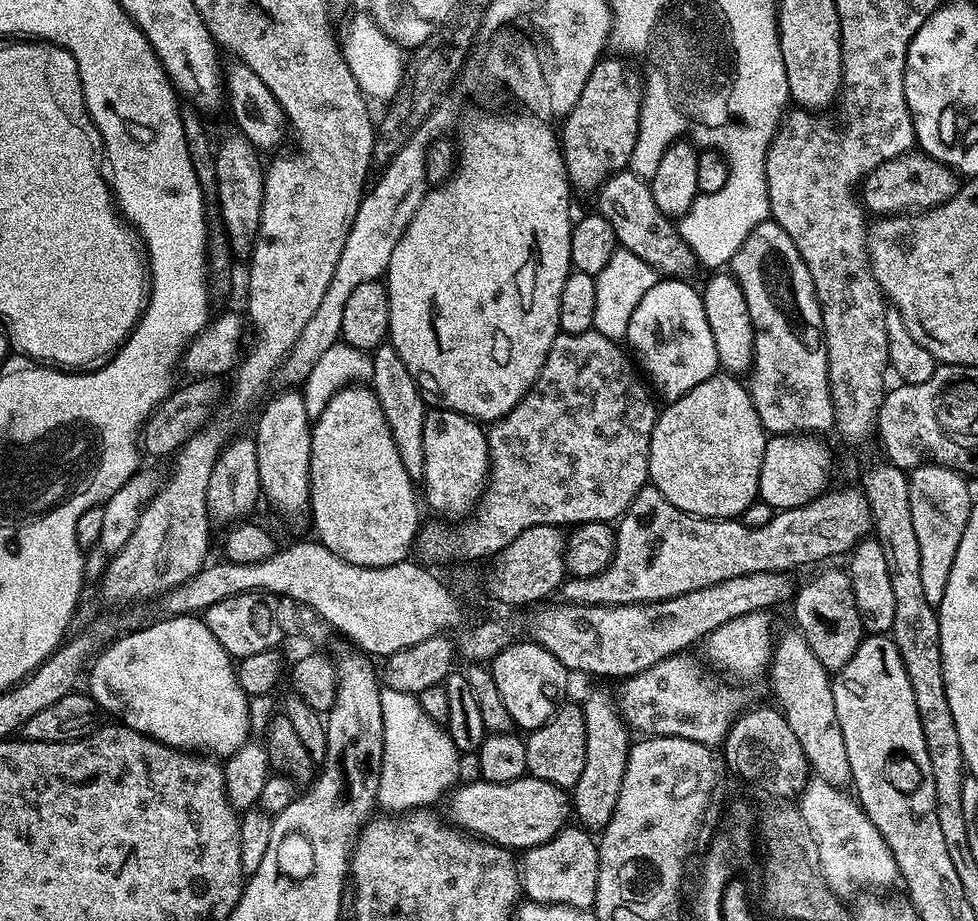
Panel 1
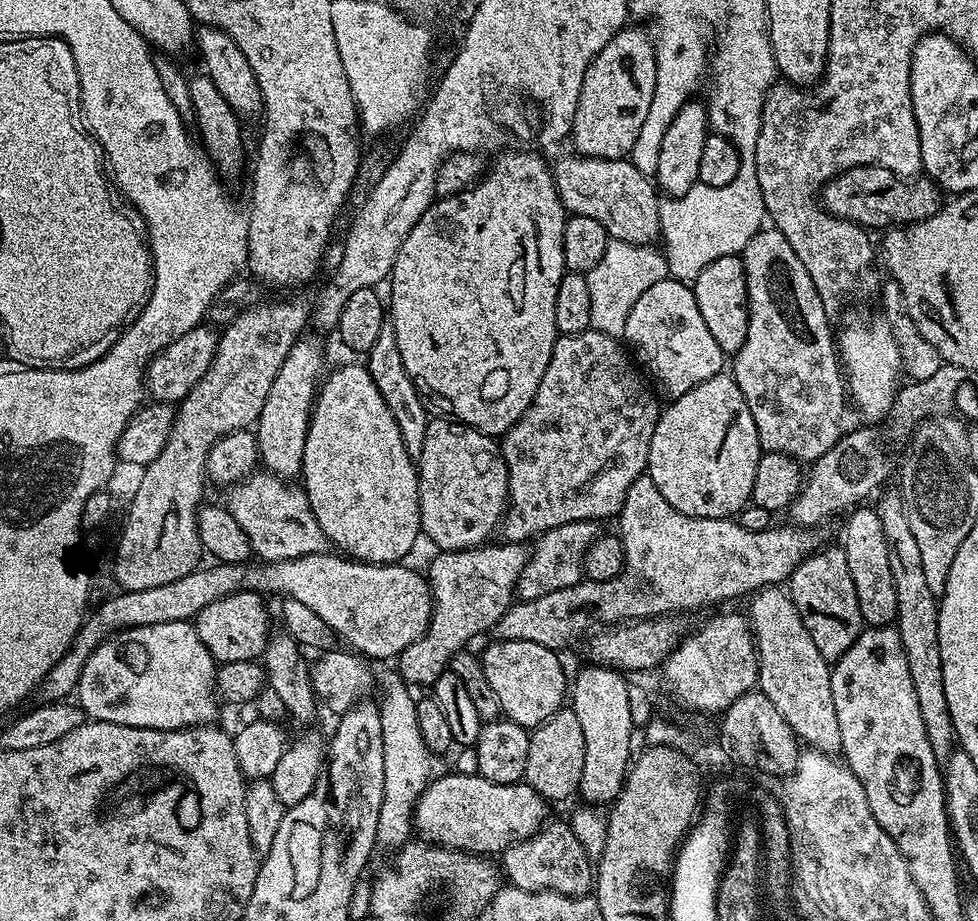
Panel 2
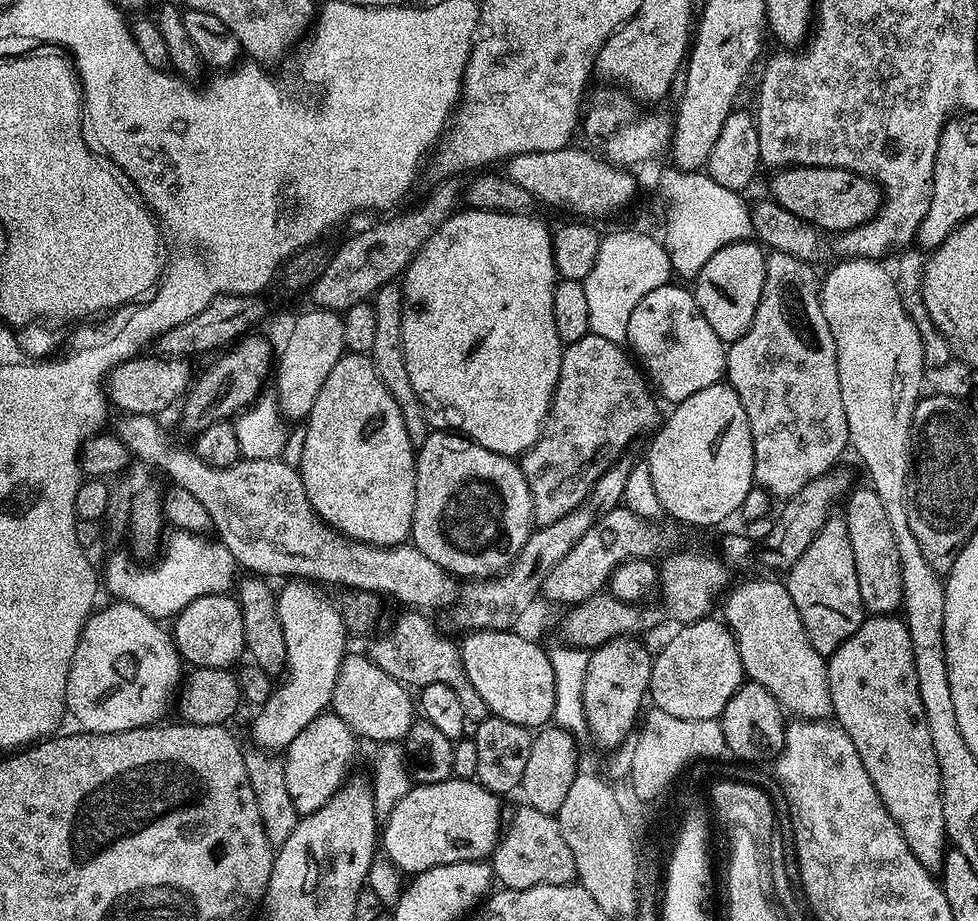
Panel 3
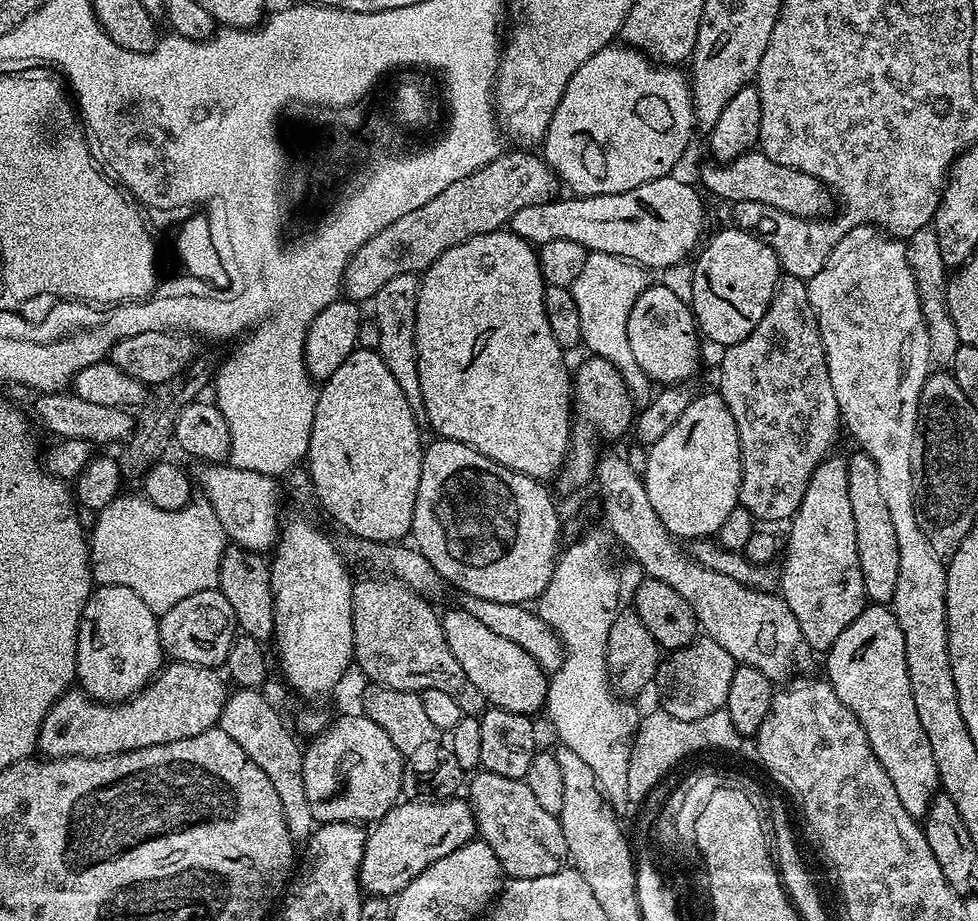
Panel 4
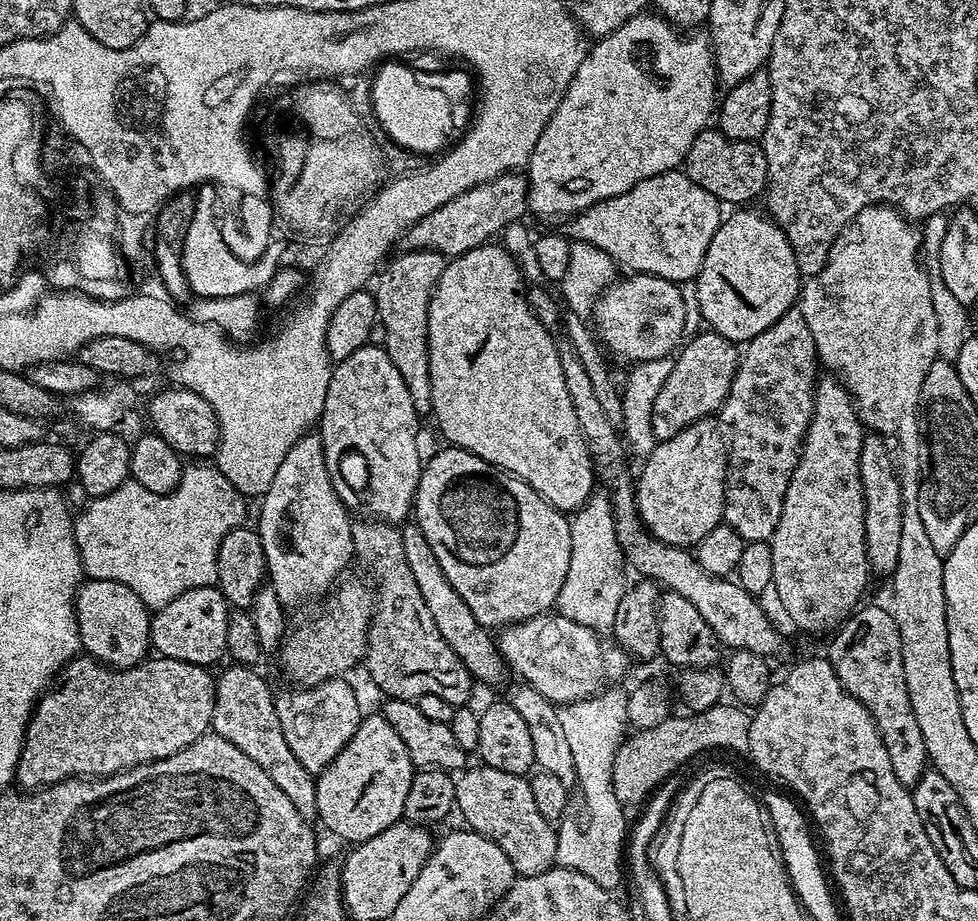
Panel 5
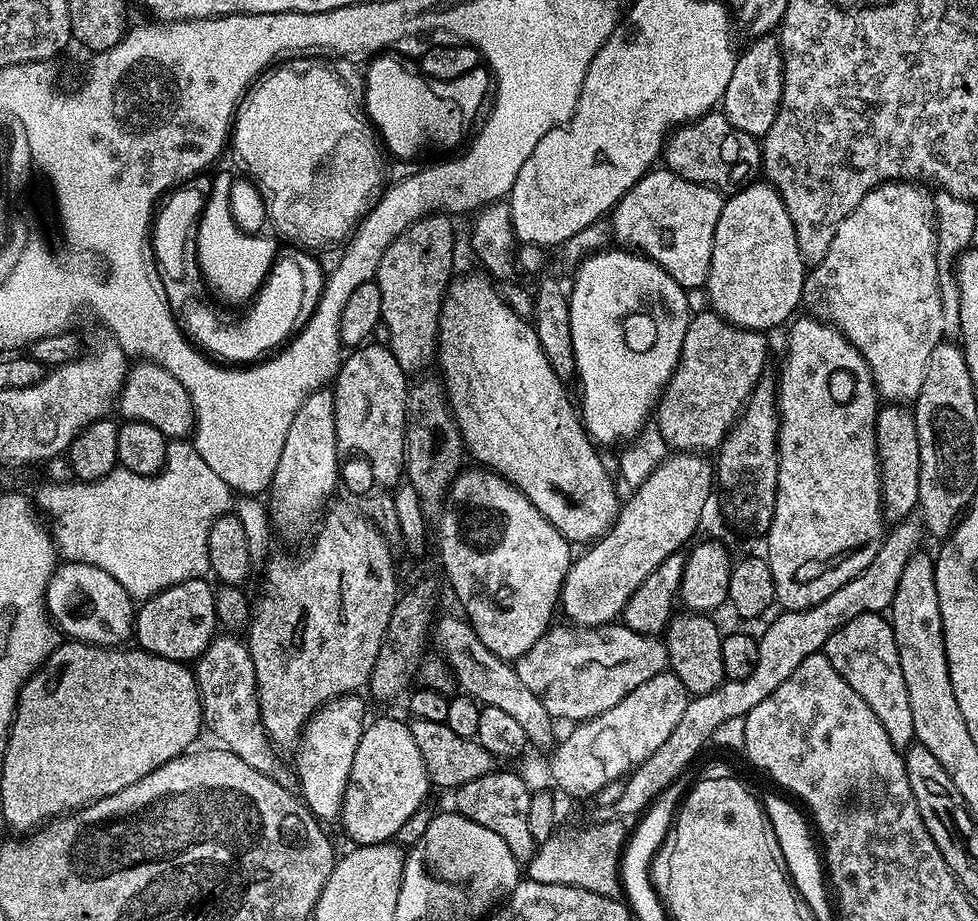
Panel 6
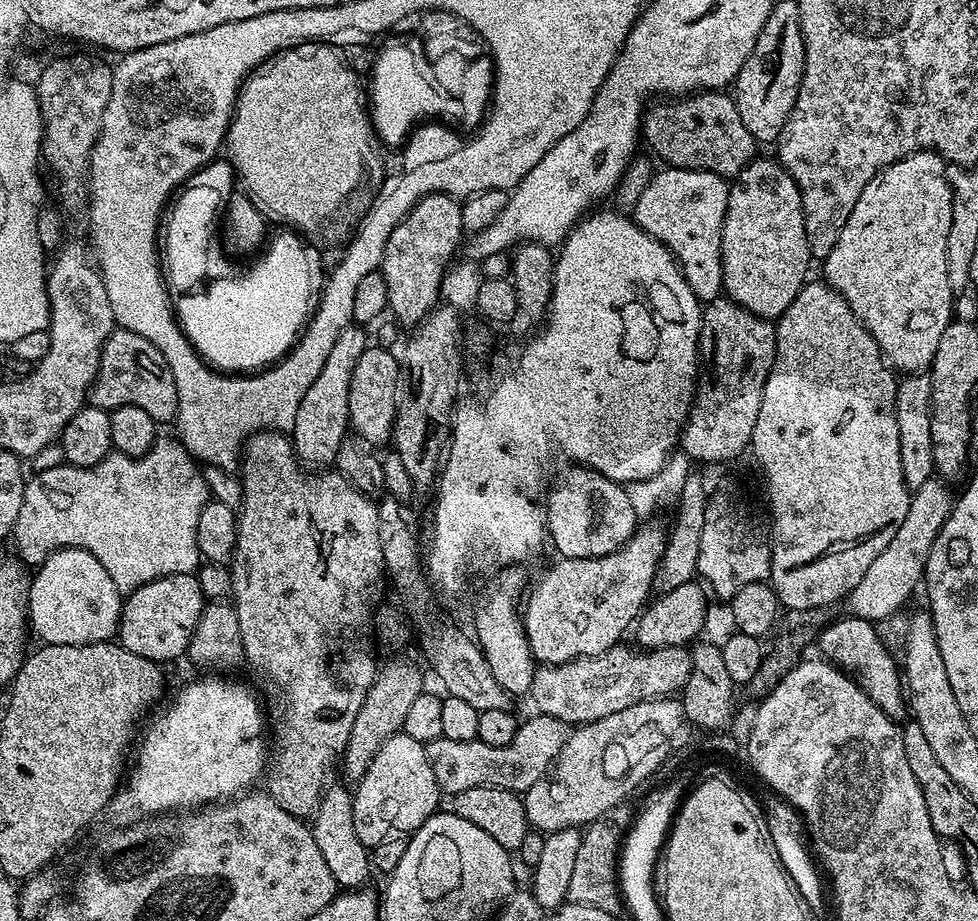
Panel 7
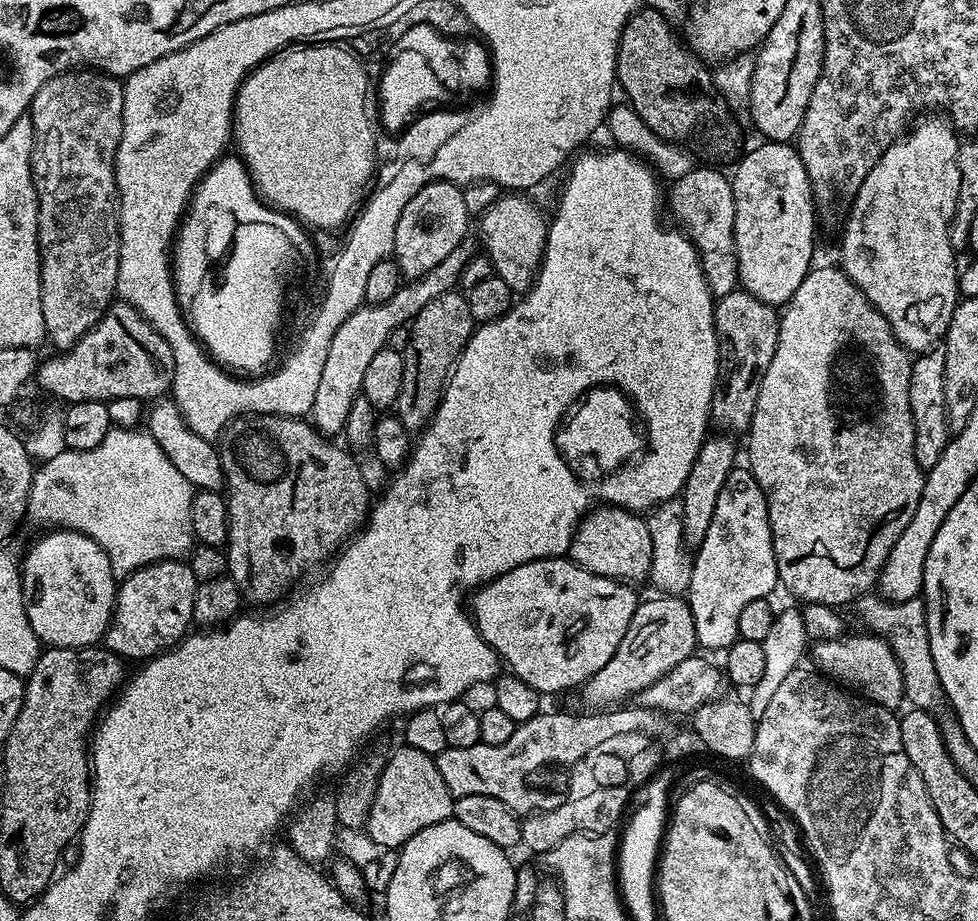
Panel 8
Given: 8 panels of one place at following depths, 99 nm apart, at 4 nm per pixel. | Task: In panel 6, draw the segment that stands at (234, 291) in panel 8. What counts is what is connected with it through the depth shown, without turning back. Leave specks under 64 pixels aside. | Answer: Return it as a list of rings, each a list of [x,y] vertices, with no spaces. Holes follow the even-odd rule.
[[[196,176],[189,184],[173,189],[159,205],[150,226],[150,250],[157,281],[174,312],[189,304],[196,290],[194,285],[200,282],[196,236],[209,183],[207,177]],[[288,251],[292,252],[286,253],[285,256],[284,253],[277,255],[260,291],[247,305],[248,313],[238,317],[233,324],[220,324],[211,308],[202,302],[187,306],[184,316],[187,335],[205,353],[213,357],[221,356],[216,357],[221,361],[228,360],[224,362],[256,362],[279,349],[293,333],[304,327],[304,323],[318,306],[326,276],[323,271],[320,273],[320,264],[312,257],[315,255],[311,251]]]

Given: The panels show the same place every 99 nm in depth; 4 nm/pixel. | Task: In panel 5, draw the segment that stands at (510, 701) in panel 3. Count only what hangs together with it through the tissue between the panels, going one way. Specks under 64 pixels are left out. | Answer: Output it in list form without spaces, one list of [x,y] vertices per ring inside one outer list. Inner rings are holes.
[[[415,522],[405,523],[400,528],[400,533],[402,534],[402,551],[406,554],[406,563],[410,565],[410,574],[414,574],[414,582],[418,582],[418,590],[422,590],[422,599],[426,601],[426,610],[430,610],[430,615],[434,618],[439,633],[446,640],[446,645],[458,654],[458,658],[464,663],[465,670],[472,675],[473,681],[480,683],[481,680],[484,684],[502,683],[506,665],[493,633],[480,625],[474,618],[474,610],[470,610],[470,606],[466,606],[466,602],[458,598],[458,590],[454,590],[446,574],[442,574],[442,566],[438,566],[438,558],[434,558],[434,550],[430,550],[430,542],[426,542],[426,534],[422,534],[422,530]]]

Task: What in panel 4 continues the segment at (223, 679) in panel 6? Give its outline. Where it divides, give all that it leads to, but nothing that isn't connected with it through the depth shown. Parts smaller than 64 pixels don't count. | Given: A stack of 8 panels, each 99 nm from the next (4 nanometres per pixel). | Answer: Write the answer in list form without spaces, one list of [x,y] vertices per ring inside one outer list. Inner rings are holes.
[[[237,687],[229,695],[218,727],[226,730],[226,734],[230,734],[230,738],[234,738],[234,742],[238,742],[238,746],[242,746],[242,750],[246,750],[246,754],[258,762],[262,770],[266,770],[266,778],[270,778],[270,783],[282,801],[282,814],[286,814],[286,826],[293,841],[304,842],[317,827],[310,802],[306,798],[306,785],[302,780],[304,753],[301,745],[296,745],[295,738],[288,733],[279,710],[262,693],[254,688]]]

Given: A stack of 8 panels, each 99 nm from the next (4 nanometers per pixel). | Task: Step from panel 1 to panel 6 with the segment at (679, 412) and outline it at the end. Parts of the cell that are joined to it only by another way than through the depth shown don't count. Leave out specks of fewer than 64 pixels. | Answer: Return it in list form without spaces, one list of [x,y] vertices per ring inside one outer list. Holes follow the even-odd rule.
[[[694,452],[668,454],[648,478],[634,488],[629,500],[620,505],[616,523],[595,541],[584,553],[577,555],[568,567],[564,585],[560,587],[559,607],[569,616],[573,625],[581,628],[599,628],[601,624],[611,624],[623,613],[630,594],[646,580],[646,574],[654,570],[666,558],[677,555],[693,539],[696,527],[704,516],[708,495],[714,492],[714,468],[703,455]]]

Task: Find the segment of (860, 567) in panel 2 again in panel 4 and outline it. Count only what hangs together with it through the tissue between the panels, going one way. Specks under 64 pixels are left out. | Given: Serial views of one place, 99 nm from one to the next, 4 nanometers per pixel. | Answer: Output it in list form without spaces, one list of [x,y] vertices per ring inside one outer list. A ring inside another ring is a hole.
[[[859,450],[847,457],[850,510],[854,514],[854,534],[858,542],[858,566],[862,566],[864,595],[873,605],[887,605],[898,586],[898,537],[890,522],[890,509],[882,495],[878,466],[870,454]]]

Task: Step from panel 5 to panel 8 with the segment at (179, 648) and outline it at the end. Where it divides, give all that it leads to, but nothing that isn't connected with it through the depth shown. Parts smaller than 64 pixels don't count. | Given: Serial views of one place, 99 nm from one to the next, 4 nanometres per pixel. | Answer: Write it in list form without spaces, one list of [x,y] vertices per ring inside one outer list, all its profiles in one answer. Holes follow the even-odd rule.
[[[159,564],[127,581],[116,593],[107,639],[129,656],[163,658],[193,635],[201,581],[186,564]]]

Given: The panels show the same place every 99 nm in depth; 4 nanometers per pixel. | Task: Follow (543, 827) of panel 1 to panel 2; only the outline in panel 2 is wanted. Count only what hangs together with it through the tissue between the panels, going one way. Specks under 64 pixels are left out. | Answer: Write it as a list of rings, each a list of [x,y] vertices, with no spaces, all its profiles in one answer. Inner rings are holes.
[[[479,774],[475,776],[437,775],[428,789],[416,799],[414,813],[414,828],[421,841],[437,845],[442,848],[456,848],[460,852],[473,854],[500,854],[512,844],[520,844],[524,840],[532,839],[534,833],[545,827],[549,819],[549,801],[541,797],[537,790],[525,782],[518,784],[495,784]]]

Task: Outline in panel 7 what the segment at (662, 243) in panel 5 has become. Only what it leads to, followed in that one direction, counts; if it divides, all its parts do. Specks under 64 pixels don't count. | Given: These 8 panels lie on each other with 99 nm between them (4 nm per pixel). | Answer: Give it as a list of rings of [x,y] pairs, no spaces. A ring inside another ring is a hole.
[[[671,166],[653,175],[634,209],[636,225],[662,242],[676,257],[686,282],[702,302],[721,299],[724,292],[722,230],[730,184],[713,172]]]

